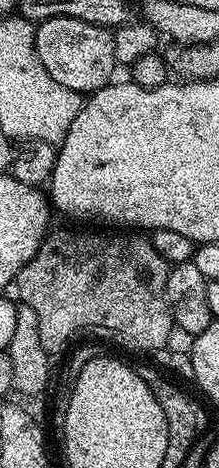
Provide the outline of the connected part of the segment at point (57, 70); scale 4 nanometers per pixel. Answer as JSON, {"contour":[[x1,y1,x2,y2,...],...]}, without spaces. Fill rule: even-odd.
{"contour":[[58,17,38,22,35,31,37,55,61,87,69,87,74,93,90,95,112,84,117,64,114,57,114,32,112,30,85,23,72,17]]}

